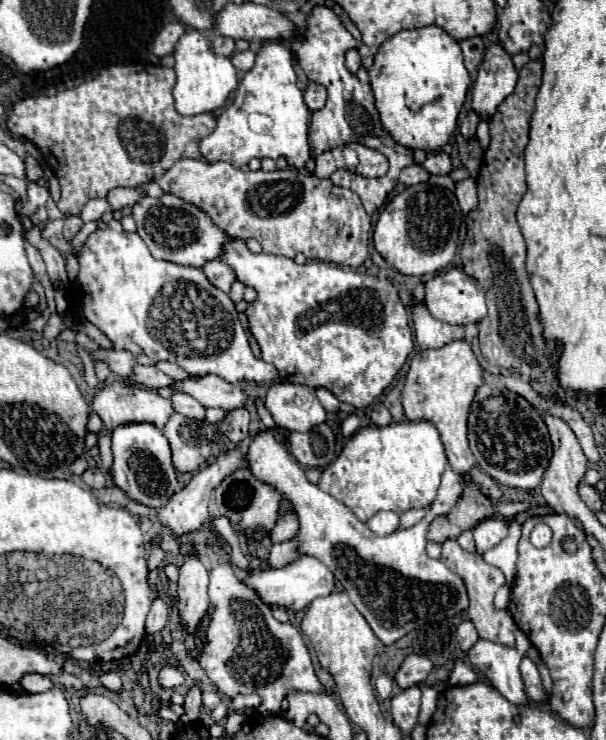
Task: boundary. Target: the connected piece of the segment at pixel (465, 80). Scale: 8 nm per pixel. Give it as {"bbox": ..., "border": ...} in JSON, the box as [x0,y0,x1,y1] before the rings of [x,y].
{"bbox":[369,26,471,154],"border":[[[427,26],[417,30],[403,30],[385,40],[375,56],[373,66],[369,68],[369,84],[375,94],[375,108],[379,112],[383,130],[389,132],[397,144],[411,150],[421,148],[429,154],[429,152],[439,152],[455,132],[457,116],[465,104],[471,78],[463,64],[459,42],[447,36],[443,28]]]}

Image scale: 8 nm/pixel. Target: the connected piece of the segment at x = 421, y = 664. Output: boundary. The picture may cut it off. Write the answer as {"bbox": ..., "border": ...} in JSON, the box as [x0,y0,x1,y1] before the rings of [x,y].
{"bbox":[395,654,433,690],"border":[[[409,654],[405,658],[405,662],[401,664],[399,672],[395,674],[395,682],[403,690],[411,688],[411,686],[417,686],[417,684],[421,684],[427,678],[431,668],[433,668],[433,664],[431,664],[431,660],[427,656]]]}

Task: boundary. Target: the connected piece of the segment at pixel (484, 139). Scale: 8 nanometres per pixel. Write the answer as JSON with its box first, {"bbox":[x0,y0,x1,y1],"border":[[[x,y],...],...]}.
{"bbox":[476,121,490,150],"border":[[[481,121],[477,125],[476,136],[480,143],[480,146],[483,150],[485,150],[490,142],[490,134],[489,134],[489,122]]]}

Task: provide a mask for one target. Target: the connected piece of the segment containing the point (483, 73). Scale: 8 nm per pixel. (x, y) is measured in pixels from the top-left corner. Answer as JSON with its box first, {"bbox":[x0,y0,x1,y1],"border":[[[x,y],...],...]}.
{"bbox":[471,44,517,120],"border":[[[493,44],[481,66],[473,86],[471,108],[479,120],[491,120],[497,112],[497,106],[513,92],[517,84],[517,70],[511,62],[511,56],[501,44]]]}

